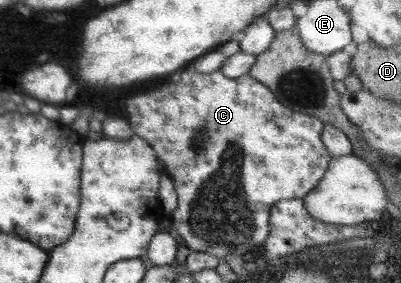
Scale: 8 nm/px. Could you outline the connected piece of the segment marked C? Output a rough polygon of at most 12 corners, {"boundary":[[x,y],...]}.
{"boundary":[[248,75],[127,98],[189,251],[264,244],[331,157]]}

